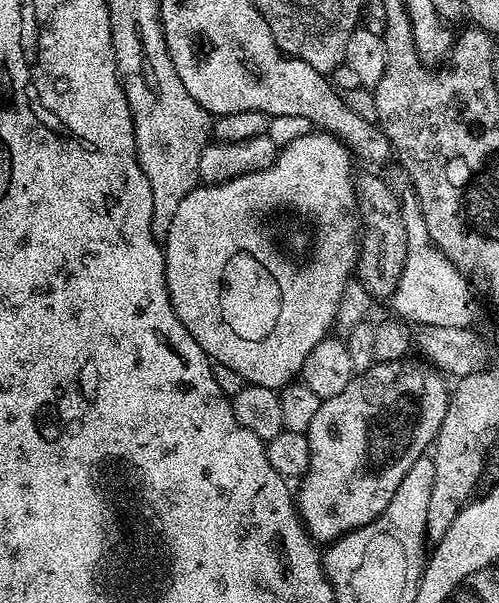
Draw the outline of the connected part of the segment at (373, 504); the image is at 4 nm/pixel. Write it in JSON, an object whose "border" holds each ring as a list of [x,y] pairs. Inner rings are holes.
{"border":[[[412,360],[381,361],[371,365],[365,373],[353,376],[346,391],[338,391],[338,395],[321,400],[307,431],[310,467],[299,482],[300,493],[298,489],[294,497],[300,519],[313,541],[331,543],[344,533],[375,520],[390,503],[394,491],[398,491],[398,483],[402,483],[406,471],[429,452],[428,444],[439,438],[450,385],[444,382],[447,380],[439,369],[423,360]]]}

